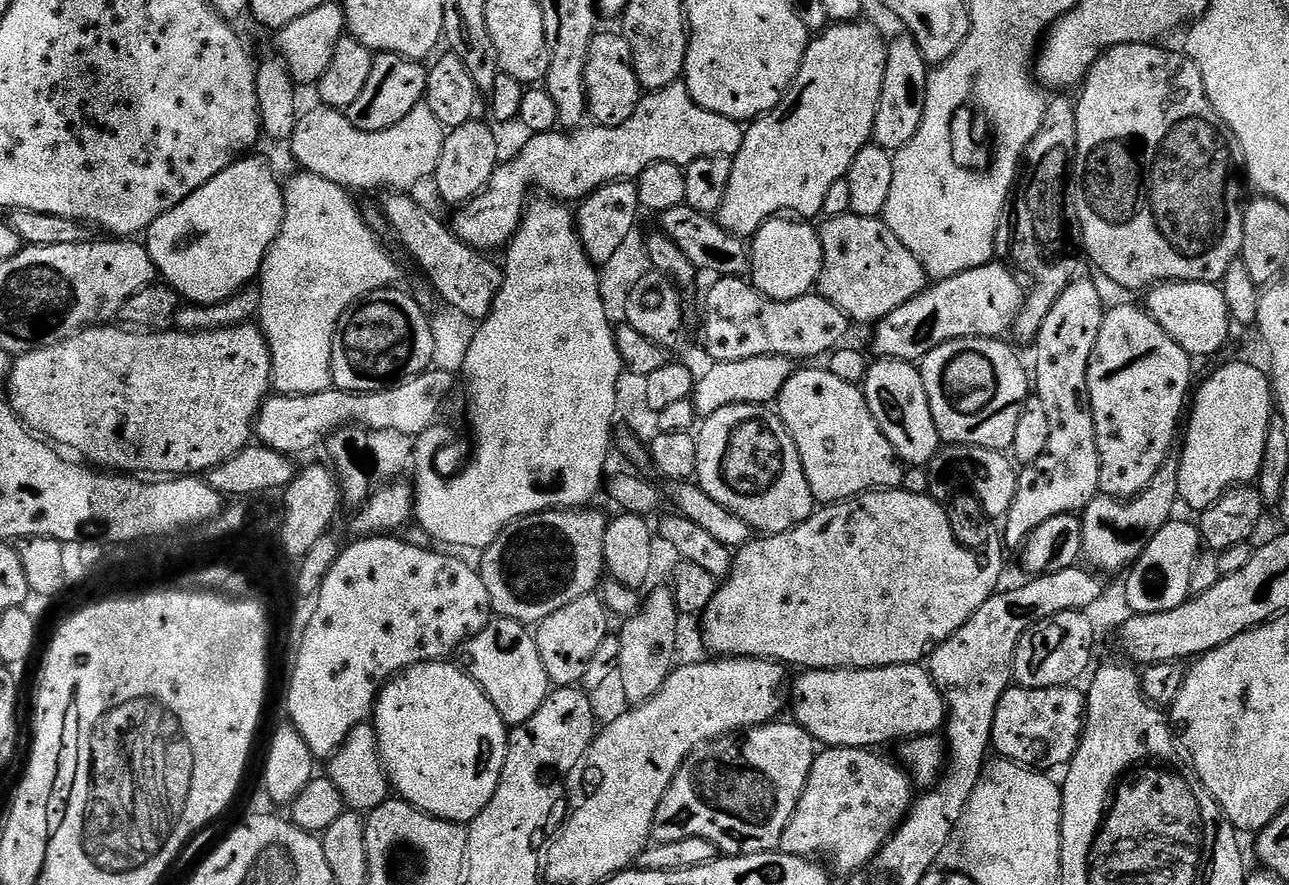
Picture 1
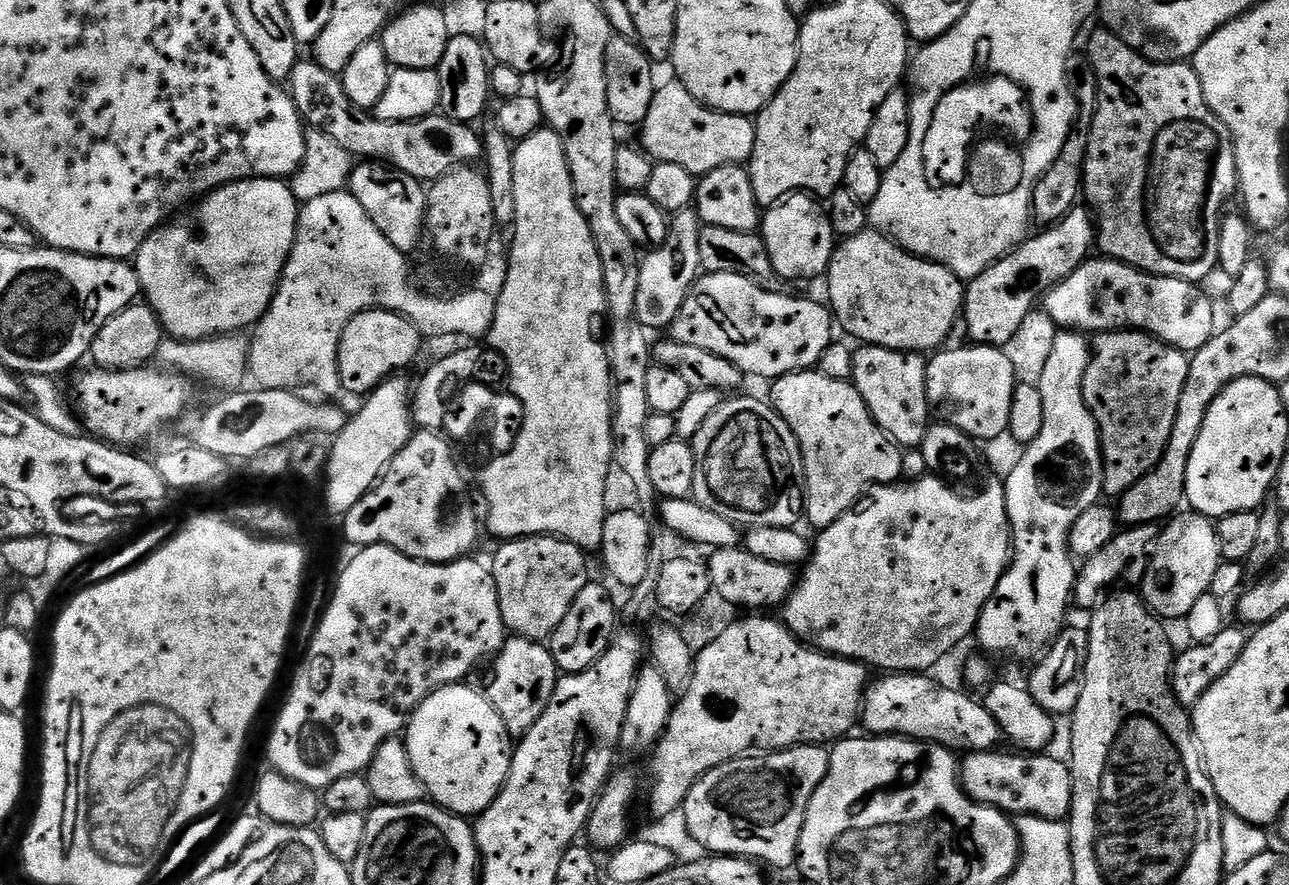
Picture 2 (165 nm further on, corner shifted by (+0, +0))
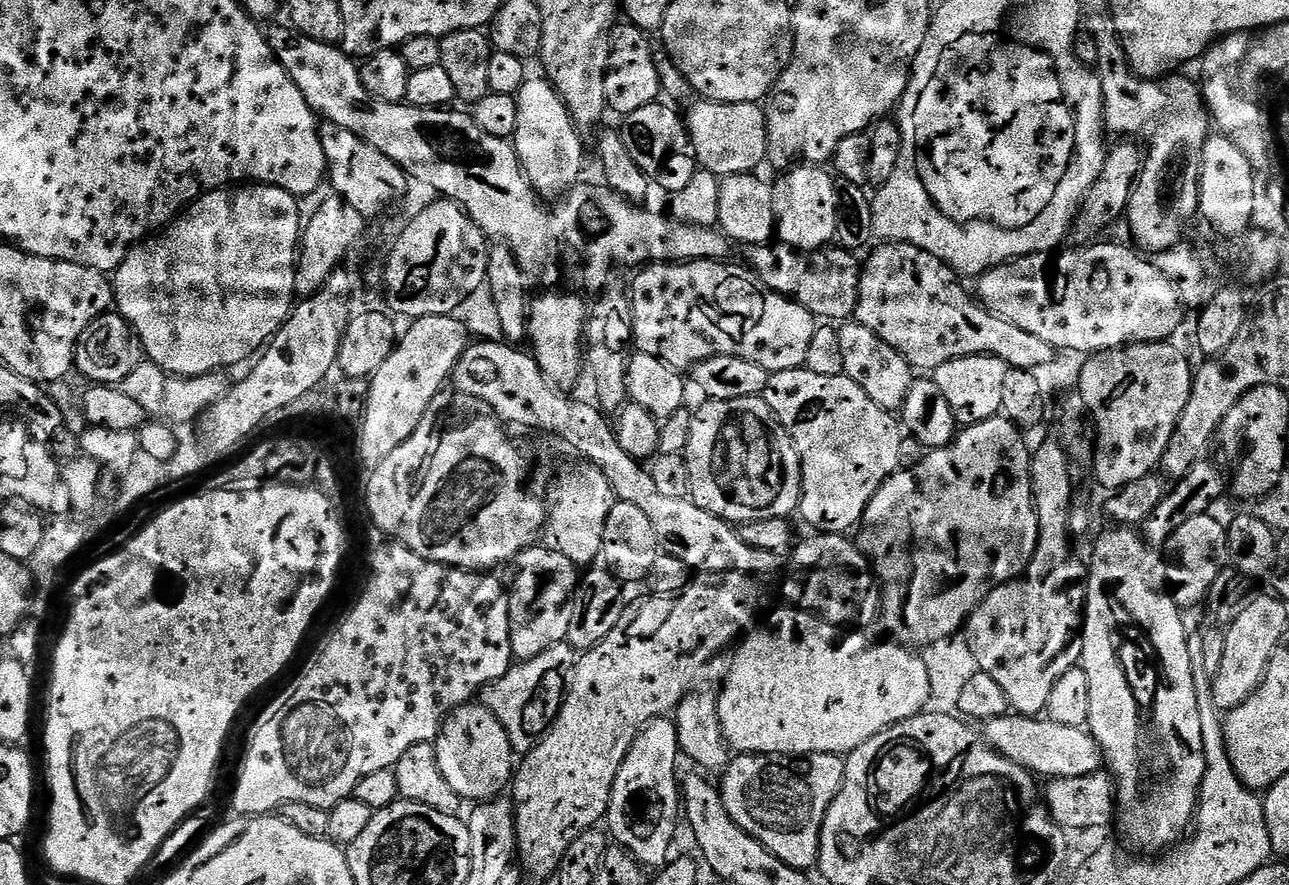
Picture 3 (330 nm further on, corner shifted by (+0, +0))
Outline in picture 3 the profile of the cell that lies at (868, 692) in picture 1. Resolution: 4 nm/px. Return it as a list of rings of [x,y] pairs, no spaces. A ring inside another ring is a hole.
[[[1009,714],[987,721],[982,735],[990,747],[1037,778],[1082,778],[1101,771],[1104,756],[1091,732],[1040,716]]]

